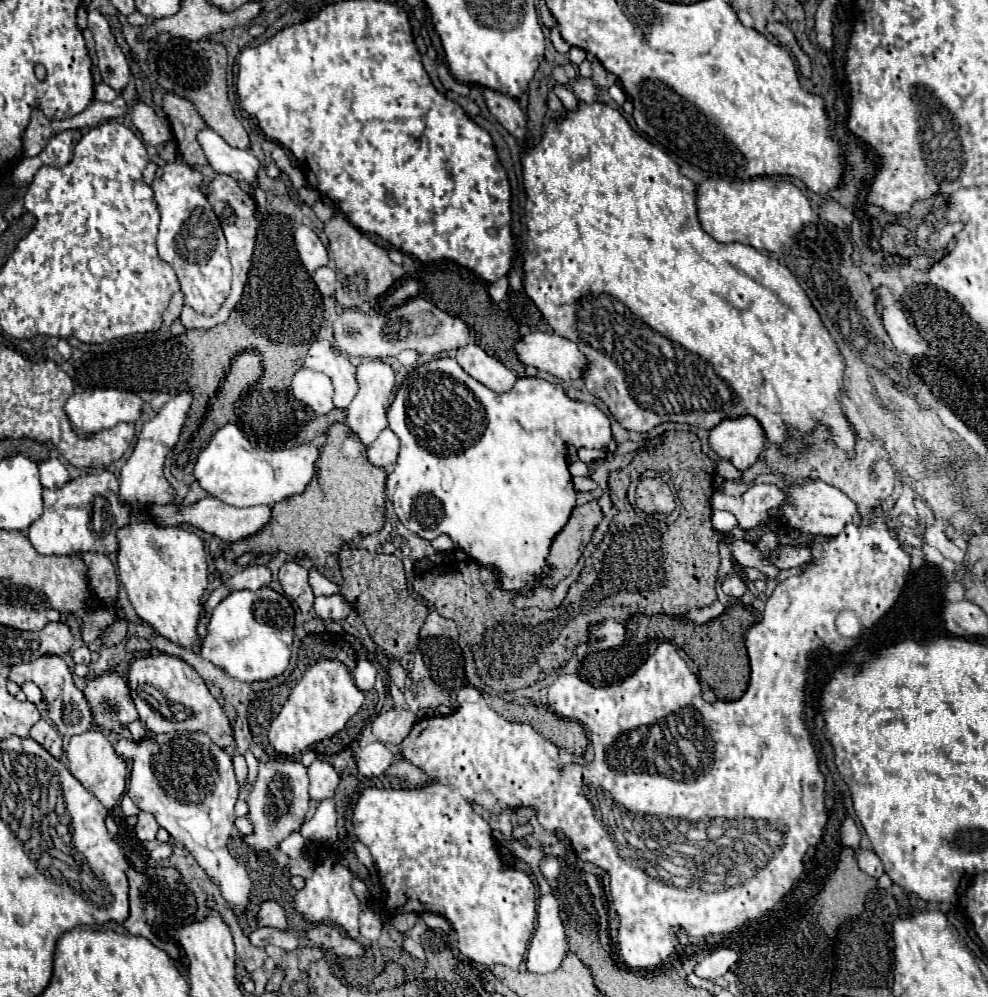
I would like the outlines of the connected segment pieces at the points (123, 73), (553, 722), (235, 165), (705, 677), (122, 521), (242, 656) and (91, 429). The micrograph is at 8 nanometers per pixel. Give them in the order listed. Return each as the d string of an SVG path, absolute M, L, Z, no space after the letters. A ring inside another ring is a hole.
M97 9L89 11L89 29L97 43L99 71L101 71L103 81L113 89L123 91L129 83L131 71L129 71L127 59L125 59L121 47L117 45L113 33L111 33L111 27L101 11L97 11Z
M489 695L487 703L491 709L495 709L507 721L529 723L539 735L543 735L547 741L555 743L557 747L561 747L569 753L583 755L587 749L587 737L585 737L581 723L575 723L571 719L563 719L563 717L551 713L543 705L523 707L523 705L507 703L497 695Z
M209 127L199 131L197 139L209 159L209 165L217 173L231 175L235 181L247 181L251 187L259 185L257 173L261 169L261 163L249 149L231 147Z
M733 603L725 609L725 613L705 625L695 625L691 621L683 621L681 617L671 617L671 615L657 615L657 617L645 617L645 615L635 615L631 617L626 624L626 635L627 638L636 637L636 644L644 644L643 651L645 651L645 644L647 641L656 640L656 637L659 639L669 641L677 647L681 647L687 657L691 657L691 661L699 667L699 673L701 673L701 681L705 681L717 695L717 699L721 701L737 701L747 685L749 685L749 657L747 657L747 649L745 649L745 633L747 629L755 623L755 615L753 615L753 609L749 607L743 607L743 603Z
M111 471L87 473L71 479L61 489L43 491L45 511L27 529L27 537L35 551L41 555L79 555L85 551L93 553L115 553L117 539L115 531L127 525L129 509L119 503L119 481Z
M261 587L257 591L235 591L215 607L207 625L207 635L201 641L199 655L215 667L221 667L237 681L269 681L283 675L289 665L293 621L295 613L291 603L271 587Z
M87 389L83 393L75 393L67 405L65 405L65 413L71 421L71 427L79 433L79 435L95 435L103 429L115 427L117 423L135 423L141 415L141 405L143 401L129 391L121 391L121 389Z

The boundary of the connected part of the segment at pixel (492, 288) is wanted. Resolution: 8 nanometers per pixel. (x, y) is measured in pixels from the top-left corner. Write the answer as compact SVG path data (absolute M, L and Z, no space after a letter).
M501 277L499 281L495 281L495 283L491 283L491 285L489 285L489 295L491 295L491 299L493 299L495 303L499 303L499 301L503 301L503 299L505 299L507 289L509 289L507 277Z

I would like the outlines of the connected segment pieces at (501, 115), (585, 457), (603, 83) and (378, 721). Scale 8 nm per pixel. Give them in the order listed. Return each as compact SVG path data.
M483 89L485 103L491 111L491 115L517 139L523 139L523 127L525 127L525 113L521 111L515 99L505 97L493 89Z
M585 447L579 449L579 459L585 463L591 463L591 461L601 459L605 455L607 455L607 449L585 449Z
M593 61L593 83L599 87L599 89L607 89L611 87L613 83L617 83L617 77L609 71L605 71L605 67L599 63L599 61Z
M389 709L379 713L373 721L371 721L371 729L373 735L381 741L381 743L393 743L399 745L407 733L411 731L411 727L417 723L417 715L413 711L405 711L405 709Z

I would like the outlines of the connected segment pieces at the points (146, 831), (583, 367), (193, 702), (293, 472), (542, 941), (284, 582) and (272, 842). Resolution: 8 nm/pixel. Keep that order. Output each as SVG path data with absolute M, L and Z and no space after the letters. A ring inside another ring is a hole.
M139 813L139 821L135 825L135 831L141 841L153 841L159 831L159 825L151 813Z
M533 329L515 343L517 357L539 371L547 371L563 381L581 379L587 371L587 359L577 345L557 333L541 333Z
M165 653L137 657L131 663L127 673L131 697L137 705L139 719L153 733L171 733L171 731L203 731L215 745L221 749L231 747L233 727L221 703L209 693L201 675L179 657Z
M237 425L221 427L209 445L199 453L195 463L195 477L199 485L213 497L235 505L275 505L291 495L299 495L307 489L315 477L315 461L319 459L319 447L313 441L303 445L281 449L281 451L263 451L249 443L243 431Z
M541 895L537 907L537 927L529 943L527 969L533 973L555 971L567 955L565 929L559 917L559 903L553 895Z
M289 561L289 563L283 563L281 571L279 571L279 583L283 587L283 591L297 601L299 609L303 613L309 613L311 607L313 607L313 601L315 601L315 595L311 593L311 585L309 585L309 569L295 563L295 561Z
M259 761L257 779L251 785L247 807L249 813L245 819L253 823L253 831L243 835L245 845L253 853L271 853L279 849L279 843L287 839L291 833L299 831L305 823L305 815L309 809L309 777L307 769L299 761Z

